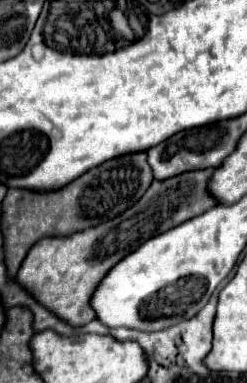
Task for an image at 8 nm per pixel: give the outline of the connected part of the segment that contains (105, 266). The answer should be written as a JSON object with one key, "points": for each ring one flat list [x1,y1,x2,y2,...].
{"points":[[215,168,191,170,187,174,167,178,165,182,153,180,143,198,139,198,135,206,127,208,111,222,103,222,99,226,63,238,41,238,29,250,27,258,23,260,23,266,19,268,19,284,25,286,35,298,39,298,43,306,47,306,51,312,55,312,69,324,83,326,91,322,95,318,95,310,91,310,91,294,119,260,137,250,145,240,159,236,161,232,167,232,219,204,209,194,209,182,213,172]]}

